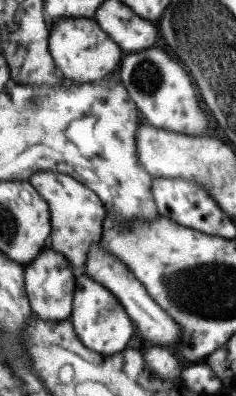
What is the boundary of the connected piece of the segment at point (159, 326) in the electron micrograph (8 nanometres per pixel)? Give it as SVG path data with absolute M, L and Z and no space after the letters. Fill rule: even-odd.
M99 242L89 245L85 264L80 272L103 285L116 297L144 339L154 341L156 345L176 345L181 341L181 331L176 321L146 293L144 286L123 263L99 246Z

